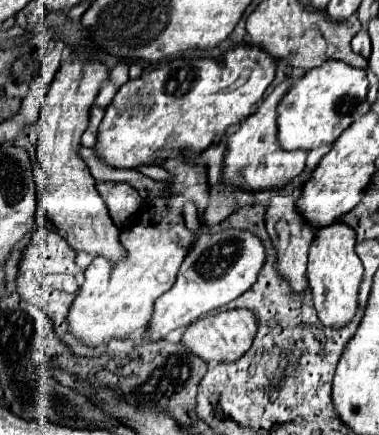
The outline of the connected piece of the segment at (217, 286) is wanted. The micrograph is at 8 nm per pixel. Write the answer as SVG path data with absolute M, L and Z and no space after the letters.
M233 229L215 235L203 235L201 239L197 239L177 273L175 285L155 303L153 317L147 327L147 339L161 341L167 337L167 333L179 327L187 327L211 309L217 309L237 299L255 283L263 261L265 249L261 241L249 231Z

